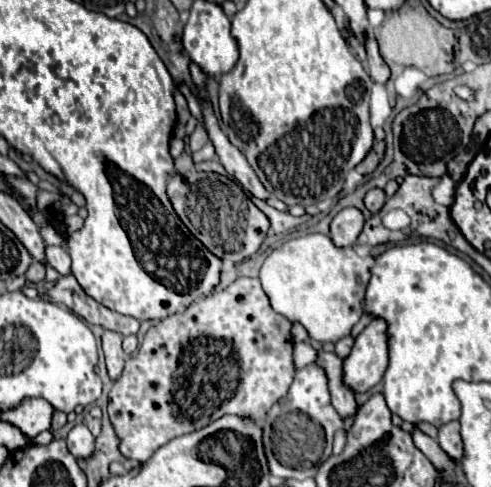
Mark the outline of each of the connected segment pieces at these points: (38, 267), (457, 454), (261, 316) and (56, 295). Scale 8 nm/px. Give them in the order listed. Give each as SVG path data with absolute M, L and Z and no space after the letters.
M33 261L29 271L25 273L25 283L33 285L33 283L41 283L41 281L45 281L45 265Z
M451 421L445 423L443 427L439 427L439 445L441 449L453 459L453 461L461 461L463 457L463 441L459 435L459 421Z
M241 277L225 291L191 303L183 313L175 313L147 331L139 351L127 359L121 377L109 391L107 413L121 439L121 453L143 463L173 437L203 429L223 415L239 415L261 423L269 407L287 395L293 377L291 321L271 309L259 279Z
M73 275L59 277L59 281L45 295L45 299L69 307L79 317L83 317L87 323L101 325L101 327L111 329L111 331L117 331L121 335L131 335L131 333L137 333L139 331L139 321L137 319L127 317L127 315L121 315L117 311L111 311L111 309L103 307L101 303L97 303L95 299L91 299L81 289L81 285L77 283L77 279Z

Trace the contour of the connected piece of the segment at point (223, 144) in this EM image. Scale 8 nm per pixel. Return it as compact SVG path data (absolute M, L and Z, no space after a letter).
M205 97L205 103L201 105L201 111L203 111L203 117L205 117L205 125L207 125L207 133L209 133L209 139L211 143L215 145L215 153L221 161L221 165L227 169L227 173L237 179L253 197L257 199L263 199L267 201L269 195L267 195L267 189L261 185L261 181L257 179L255 171L251 169L251 165L247 163L247 159L243 157L243 153L229 143L227 135L219 129L217 125L217 119L209 107L209 101Z

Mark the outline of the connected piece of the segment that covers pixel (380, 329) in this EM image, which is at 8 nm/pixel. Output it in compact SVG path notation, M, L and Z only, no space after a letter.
M371 321L361 335L349 357L343 361L343 385L355 393L365 393L375 387L387 369L387 335L385 321Z

